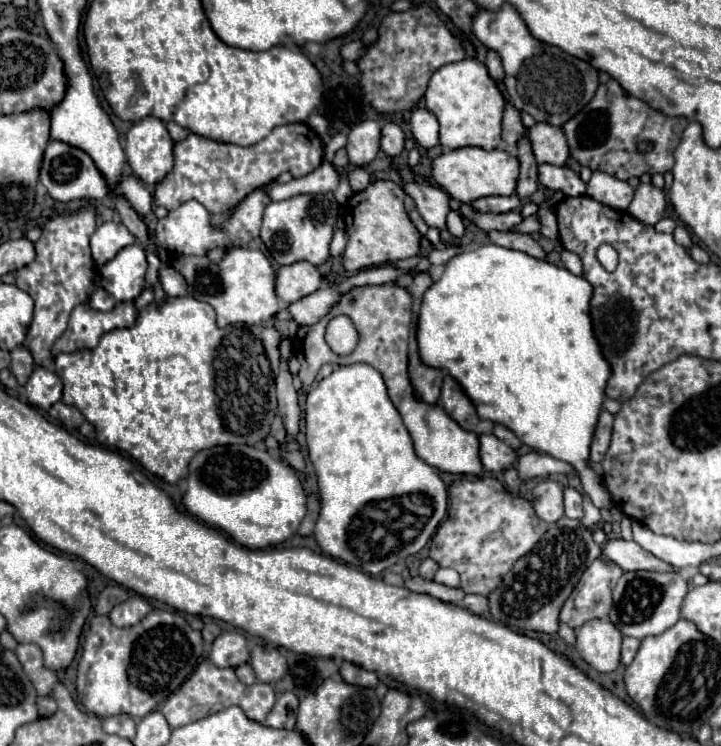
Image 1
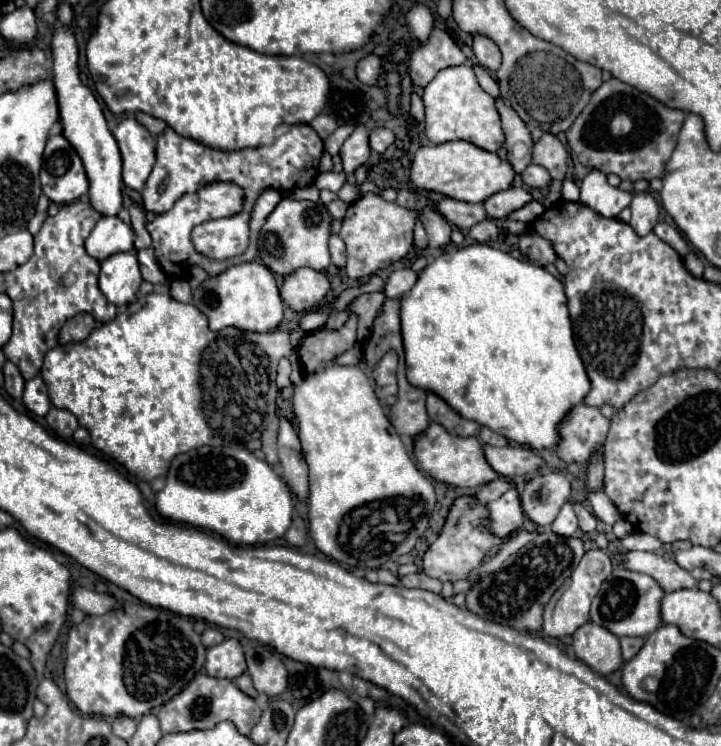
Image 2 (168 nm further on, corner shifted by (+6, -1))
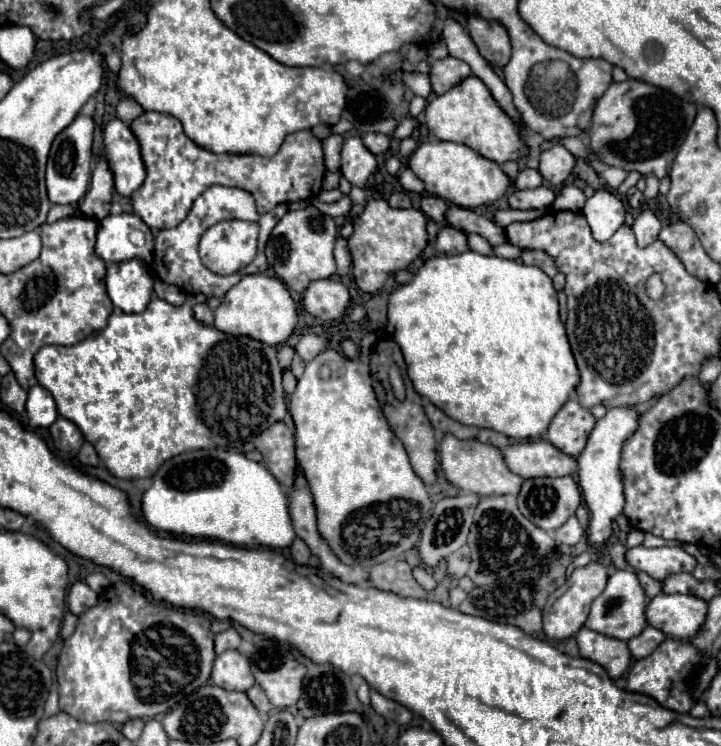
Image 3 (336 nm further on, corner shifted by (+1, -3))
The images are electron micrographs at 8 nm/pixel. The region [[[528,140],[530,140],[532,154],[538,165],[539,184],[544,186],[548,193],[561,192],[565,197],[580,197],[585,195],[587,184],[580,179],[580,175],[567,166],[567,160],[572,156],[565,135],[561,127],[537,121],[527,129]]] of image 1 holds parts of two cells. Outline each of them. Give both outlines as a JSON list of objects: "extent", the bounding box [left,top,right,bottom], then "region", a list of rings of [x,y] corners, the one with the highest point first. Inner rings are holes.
[{"extent":[526,121,572,165],"region":[[[537,121],[527,129],[526,136],[539,164],[564,165],[572,156],[561,127]]]},{"extent":[539,164,587,197],"region":[[[539,164],[539,184],[544,186],[548,193],[561,192],[565,197],[580,197],[585,195],[587,184],[580,179],[567,164]]]}]

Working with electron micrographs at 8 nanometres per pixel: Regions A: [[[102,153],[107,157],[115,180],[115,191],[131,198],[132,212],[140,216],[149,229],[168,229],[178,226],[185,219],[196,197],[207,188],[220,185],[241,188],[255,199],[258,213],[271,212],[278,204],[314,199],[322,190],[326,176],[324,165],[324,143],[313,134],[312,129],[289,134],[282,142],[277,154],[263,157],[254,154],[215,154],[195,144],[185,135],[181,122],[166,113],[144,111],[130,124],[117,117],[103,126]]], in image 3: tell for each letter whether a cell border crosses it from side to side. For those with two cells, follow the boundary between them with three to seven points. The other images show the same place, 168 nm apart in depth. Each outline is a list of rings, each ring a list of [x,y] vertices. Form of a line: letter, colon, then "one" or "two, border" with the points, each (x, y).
A: two, border (130, 125), (130, 129), (140, 146), (140, 155), (146, 170), (142, 184), (130, 197)

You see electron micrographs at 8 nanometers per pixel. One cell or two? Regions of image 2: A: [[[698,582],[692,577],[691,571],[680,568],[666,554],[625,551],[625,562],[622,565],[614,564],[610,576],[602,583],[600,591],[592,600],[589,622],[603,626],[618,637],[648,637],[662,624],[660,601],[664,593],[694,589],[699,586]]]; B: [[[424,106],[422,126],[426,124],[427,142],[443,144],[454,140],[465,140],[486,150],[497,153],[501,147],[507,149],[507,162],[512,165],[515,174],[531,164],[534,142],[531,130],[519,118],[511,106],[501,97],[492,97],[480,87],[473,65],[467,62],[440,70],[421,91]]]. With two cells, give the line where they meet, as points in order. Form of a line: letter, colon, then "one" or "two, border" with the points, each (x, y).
A: two, border (622, 566), (646, 573), (665, 592)
B: two, border (495, 97), (494, 104), (504, 135), (504, 145)

